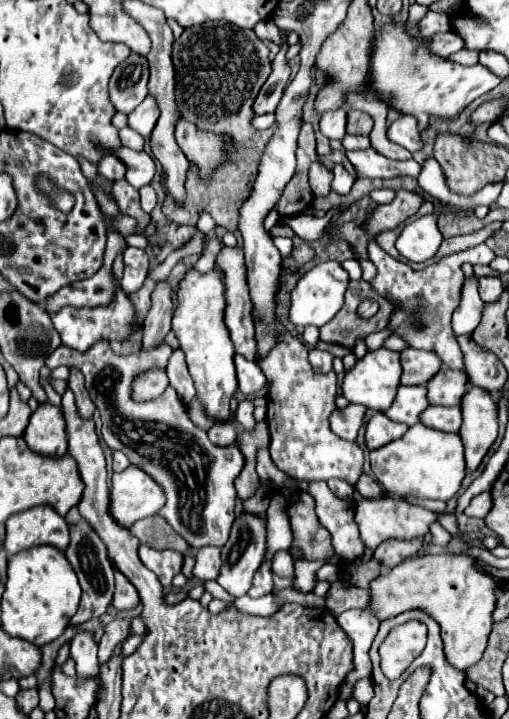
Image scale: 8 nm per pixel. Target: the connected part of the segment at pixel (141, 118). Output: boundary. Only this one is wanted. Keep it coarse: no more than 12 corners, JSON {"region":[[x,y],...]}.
{"region":[[148,95],[132,113],[128,127],[144,139],[158,121],[156,99]]}

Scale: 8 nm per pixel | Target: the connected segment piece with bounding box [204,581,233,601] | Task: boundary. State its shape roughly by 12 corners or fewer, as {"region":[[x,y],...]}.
{"region":[[216,581],[204,583],[206,592],[214,598],[232,601],[233,598]]}

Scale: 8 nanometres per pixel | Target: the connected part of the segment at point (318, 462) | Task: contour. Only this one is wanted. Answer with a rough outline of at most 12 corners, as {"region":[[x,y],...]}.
{"region":[[282,327],[256,359],[272,381],[274,465],[294,479],[354,485],[364,453],[328,421],[336,373],[314,373]]}

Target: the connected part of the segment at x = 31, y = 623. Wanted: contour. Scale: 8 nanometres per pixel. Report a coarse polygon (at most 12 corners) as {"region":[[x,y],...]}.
{"region":[[56,547],[8,561],[2,629],[38,647],[82,589]]}

